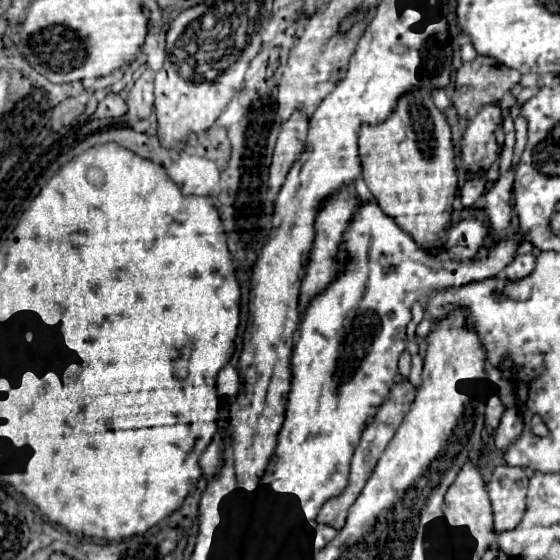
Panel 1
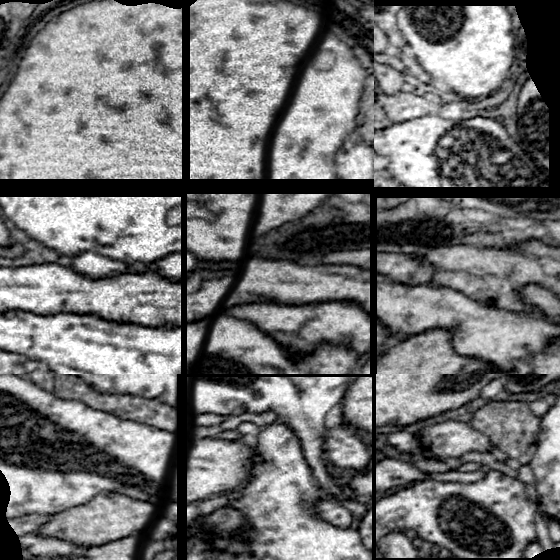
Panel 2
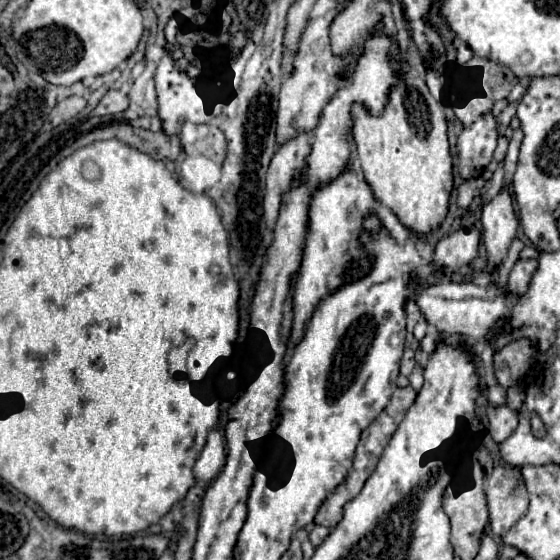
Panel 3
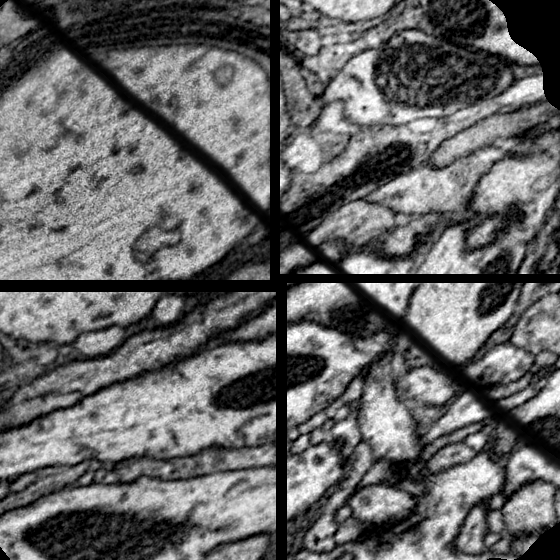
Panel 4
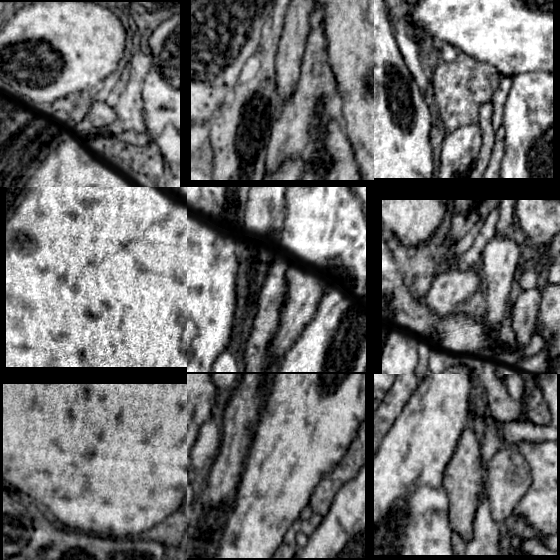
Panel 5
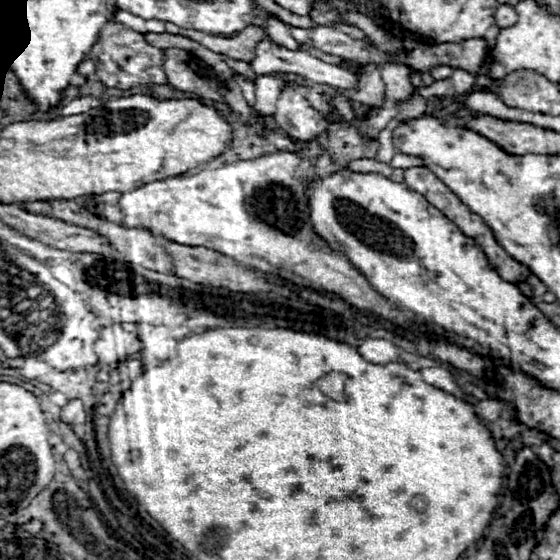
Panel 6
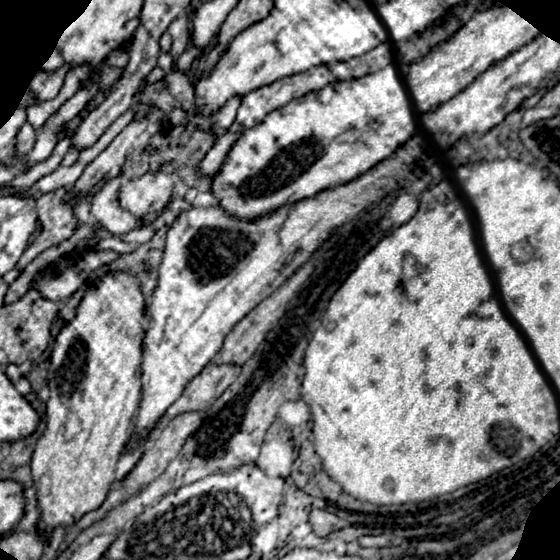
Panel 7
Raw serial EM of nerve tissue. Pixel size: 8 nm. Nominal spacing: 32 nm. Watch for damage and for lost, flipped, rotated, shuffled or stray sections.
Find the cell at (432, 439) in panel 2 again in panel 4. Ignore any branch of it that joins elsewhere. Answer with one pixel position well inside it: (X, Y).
(503, 365)

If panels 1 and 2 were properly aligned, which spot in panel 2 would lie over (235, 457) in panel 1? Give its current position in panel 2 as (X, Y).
(102, 288)

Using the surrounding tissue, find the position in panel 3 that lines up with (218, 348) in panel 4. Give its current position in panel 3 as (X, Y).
(289, 368)

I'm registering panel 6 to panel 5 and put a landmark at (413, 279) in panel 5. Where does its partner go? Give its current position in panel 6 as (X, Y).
(271, 144)

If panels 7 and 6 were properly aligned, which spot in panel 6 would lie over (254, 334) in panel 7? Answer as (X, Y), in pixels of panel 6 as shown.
(214, 274)

